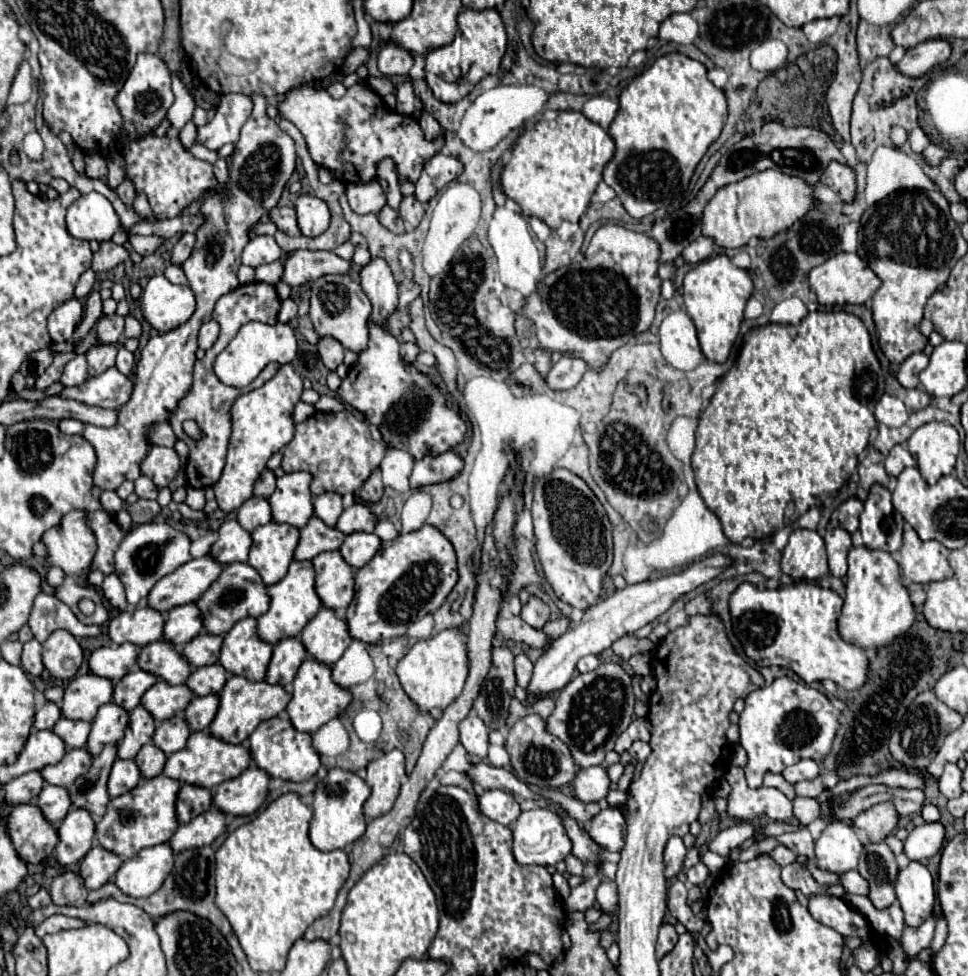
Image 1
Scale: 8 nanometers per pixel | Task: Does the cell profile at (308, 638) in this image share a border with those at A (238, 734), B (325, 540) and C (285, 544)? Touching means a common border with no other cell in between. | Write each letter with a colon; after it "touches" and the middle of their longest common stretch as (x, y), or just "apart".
A: apart
B: apart
C: apart

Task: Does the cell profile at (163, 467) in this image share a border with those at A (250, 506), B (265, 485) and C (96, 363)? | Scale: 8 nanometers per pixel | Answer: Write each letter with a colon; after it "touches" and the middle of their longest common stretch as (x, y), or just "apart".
A: apart
B: apart
C: apart

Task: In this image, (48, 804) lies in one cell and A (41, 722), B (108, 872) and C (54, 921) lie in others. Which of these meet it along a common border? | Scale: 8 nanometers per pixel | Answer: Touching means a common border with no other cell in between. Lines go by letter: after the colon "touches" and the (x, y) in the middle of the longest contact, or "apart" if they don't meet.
A: apart
B: apart
C: apart

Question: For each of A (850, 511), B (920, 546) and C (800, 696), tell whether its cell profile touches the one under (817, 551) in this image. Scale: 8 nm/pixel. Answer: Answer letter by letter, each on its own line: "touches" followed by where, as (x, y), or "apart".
A: apart
B: apart
C: apart

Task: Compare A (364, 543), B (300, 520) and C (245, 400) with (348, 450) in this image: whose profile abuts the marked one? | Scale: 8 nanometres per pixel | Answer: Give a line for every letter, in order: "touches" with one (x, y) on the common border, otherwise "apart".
A: apart
B: touches (309, 473)
C: touches (291, 438)

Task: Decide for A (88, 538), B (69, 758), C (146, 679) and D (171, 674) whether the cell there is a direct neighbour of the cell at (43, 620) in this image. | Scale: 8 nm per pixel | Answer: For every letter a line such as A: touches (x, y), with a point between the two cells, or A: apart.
A: touches (74, 613)
B: apart
C: apart
D: apart

